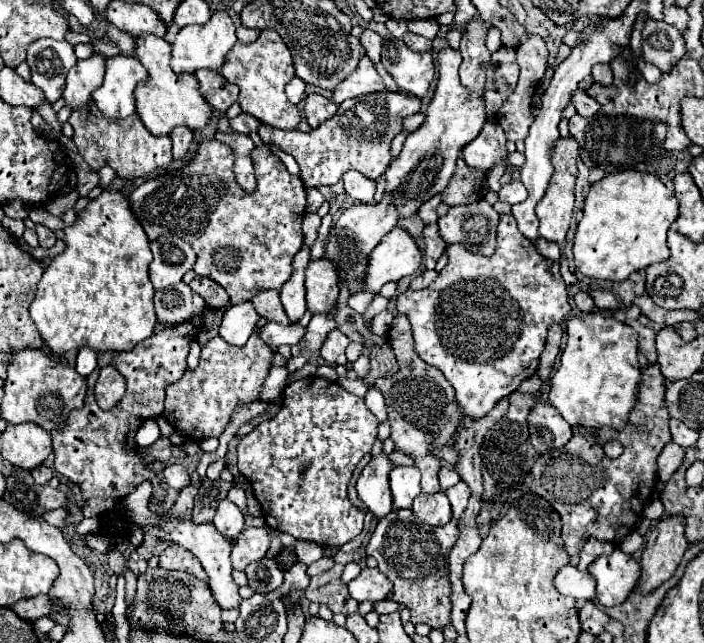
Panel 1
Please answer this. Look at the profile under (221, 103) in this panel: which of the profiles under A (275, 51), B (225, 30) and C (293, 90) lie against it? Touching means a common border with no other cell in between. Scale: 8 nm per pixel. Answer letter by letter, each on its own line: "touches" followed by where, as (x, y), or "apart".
A: touches (230, 82)
B: touches (206, 68)
C: apart

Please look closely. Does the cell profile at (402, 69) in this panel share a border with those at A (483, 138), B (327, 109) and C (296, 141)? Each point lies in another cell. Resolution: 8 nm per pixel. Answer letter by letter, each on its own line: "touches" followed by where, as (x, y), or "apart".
A: apart
B: apart
C: touches (411, 93)

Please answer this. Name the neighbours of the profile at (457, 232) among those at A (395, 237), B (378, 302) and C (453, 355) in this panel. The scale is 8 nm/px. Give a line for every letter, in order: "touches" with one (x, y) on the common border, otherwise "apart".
A: apart
B: apart
C: touches (480, 254)

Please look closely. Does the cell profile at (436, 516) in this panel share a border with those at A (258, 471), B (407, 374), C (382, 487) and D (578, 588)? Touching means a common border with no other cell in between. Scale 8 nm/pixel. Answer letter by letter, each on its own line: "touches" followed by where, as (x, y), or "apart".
A: apart
B: touches (431, 493)
C: apart
D: apart

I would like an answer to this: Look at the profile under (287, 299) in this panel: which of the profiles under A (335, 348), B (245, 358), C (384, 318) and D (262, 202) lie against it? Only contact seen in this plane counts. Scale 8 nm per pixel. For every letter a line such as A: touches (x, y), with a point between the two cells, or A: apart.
A: apart
B: apart
C: apart
D: touches (291, 267)

